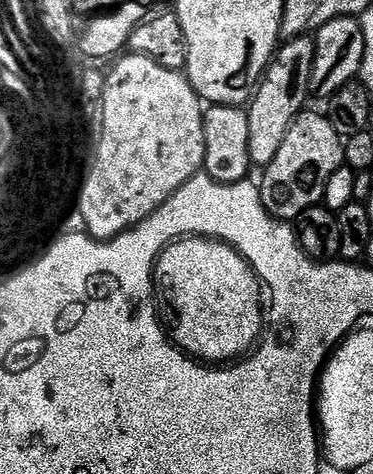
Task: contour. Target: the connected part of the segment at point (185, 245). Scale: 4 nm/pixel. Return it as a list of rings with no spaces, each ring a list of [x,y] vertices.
[[[193,235],[173,241],[158,257],[156,277],[174,284],[172,340],[183,354],[203,363],[234,363],[259,344],[264,333],[264,286],[233,245]]]

